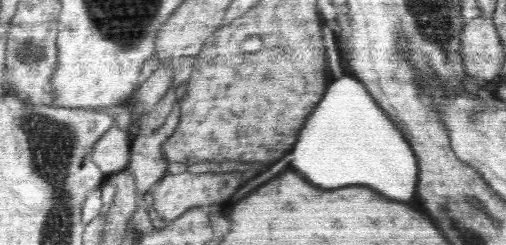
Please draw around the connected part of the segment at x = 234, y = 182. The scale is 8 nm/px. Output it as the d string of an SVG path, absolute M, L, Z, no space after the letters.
M187 171L180 173L179 175L166 174L165 177L154 187L152 187L152 195L154 203L152 203L152 209L154 213L158 215L158 218L162 218L167 223L172 222L180 218L180 215L184 214L184 211L191 210L192 207L205 207L212 206L224 207L224 203L230 199L235 193L236 189L244 183L242 175L214 175L210 173L202 173L199 175L190 175Z

